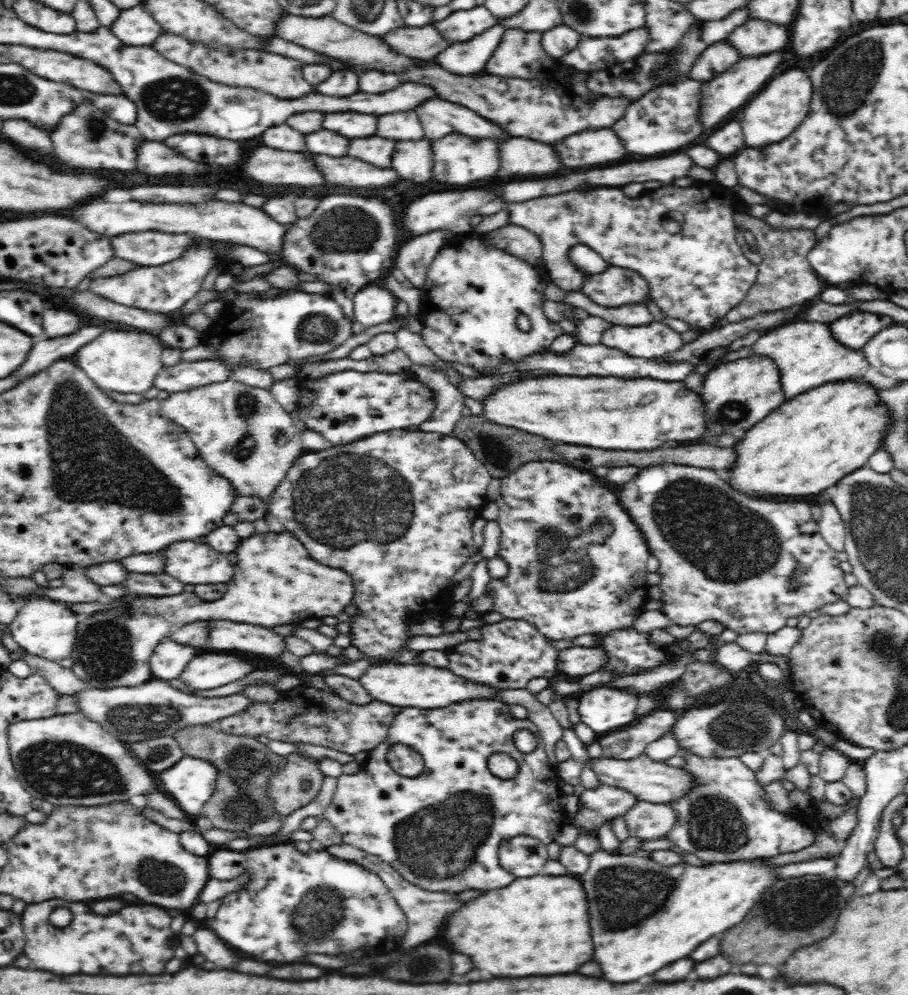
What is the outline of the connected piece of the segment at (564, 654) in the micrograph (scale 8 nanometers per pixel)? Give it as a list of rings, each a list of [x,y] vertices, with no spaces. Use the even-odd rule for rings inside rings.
[[[573,646],[562,649],[559,656],[559,672],[580,679],[581,676],[598,672],[609,661],[609,654],[599,647]]]

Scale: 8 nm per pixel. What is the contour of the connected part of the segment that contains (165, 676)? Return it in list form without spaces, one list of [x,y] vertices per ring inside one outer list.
[[[166,638],[154,649],[150,657],[152,679],[174,680],[184,672],[186,665],[194,656],[207,651],[205,648],[182,645]]]

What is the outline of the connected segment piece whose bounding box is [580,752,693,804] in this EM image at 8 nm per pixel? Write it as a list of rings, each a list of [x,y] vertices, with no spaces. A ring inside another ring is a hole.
[[[646,753],[631,758],[630,760],[620,760],[602,756],[596,759],[588,758],[585,762],[580,762],[582,768],[586,763],[591,764],[592,771],[596,773],[597,779],[605,786],[611,788],[624,789],[632,793],[639,801],[653,804],[665,804],[684,797],[686,792],[693,786],[693,778],[682,767],[677,768],[661,764],[652,760]]]

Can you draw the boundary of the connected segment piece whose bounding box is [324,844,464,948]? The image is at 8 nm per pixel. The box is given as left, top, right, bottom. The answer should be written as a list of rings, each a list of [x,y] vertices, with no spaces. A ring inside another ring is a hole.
[[[340,844],[325,847],[324,850],[332,857],[355,862],[360,866],[366,867],[370,872],[376,872],[384,880],[384,884],[390,889],[392,898],[401,907],[408,921],[408,930],[402,936],[400,948],[418,946],[420,943],[424,943],[424,940],[434,937],[438,924],[444,922],[448,914],[452,914],[454,910],[460,910],[464,906],[464,900],[460,898],[458,892],[432,892],[424,890],[408,882],[393,866],[382,862],[378,857],[368,854],[355,846]]]

